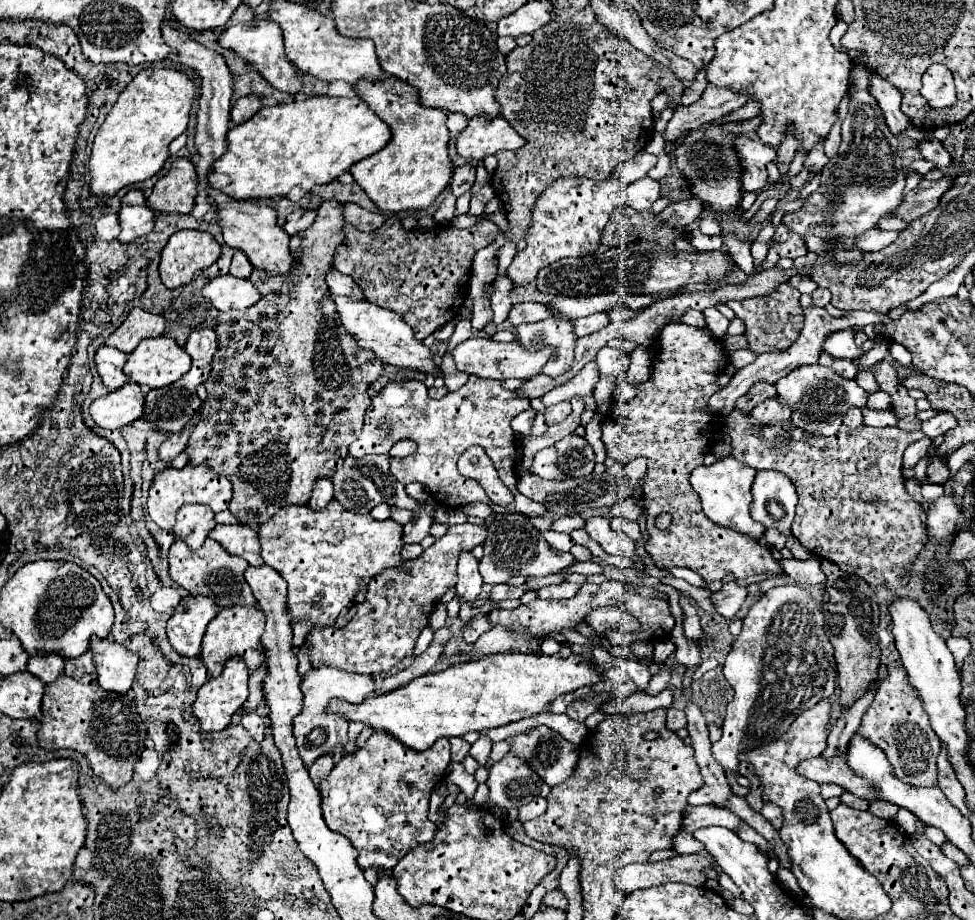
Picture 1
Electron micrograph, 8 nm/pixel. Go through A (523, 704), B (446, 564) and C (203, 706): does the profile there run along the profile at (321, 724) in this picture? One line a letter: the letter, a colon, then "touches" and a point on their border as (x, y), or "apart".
A: touches (346, 700)
B: touches (343, 670)
C: apart

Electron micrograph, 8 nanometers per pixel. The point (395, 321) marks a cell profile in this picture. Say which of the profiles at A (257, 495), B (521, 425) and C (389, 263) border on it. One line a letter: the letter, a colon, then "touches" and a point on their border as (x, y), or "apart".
A: touches (353, 335)
B: apart
C: touches (398, 314)

